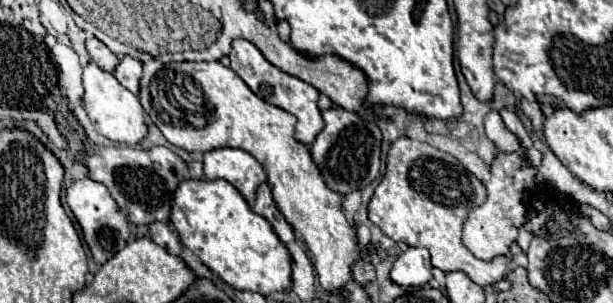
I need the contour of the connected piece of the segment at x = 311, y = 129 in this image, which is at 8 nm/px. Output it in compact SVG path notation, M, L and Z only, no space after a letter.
M235 39L233 41L233 49L229 53L229 59L231 59L231 69L249 85L249 89L257 97L261 97L263 101L267 101L267 103L271 103L271 105L275 105L279 109L285 109L287 113L291 113L291 115L297 117L297 133L295 133L295 139L299 143L303 143L303 145L309 147L315 141L315 137L319 135L319 131L323 129L321 111L317 109L319 91L313 85L309 85L309 83L305 83L305 81L301 81L301 79L297 79L297 77L293 77L289 73L283 73L281 69L273 67L261 55L261 51L253 43L249 43L245 39Z

